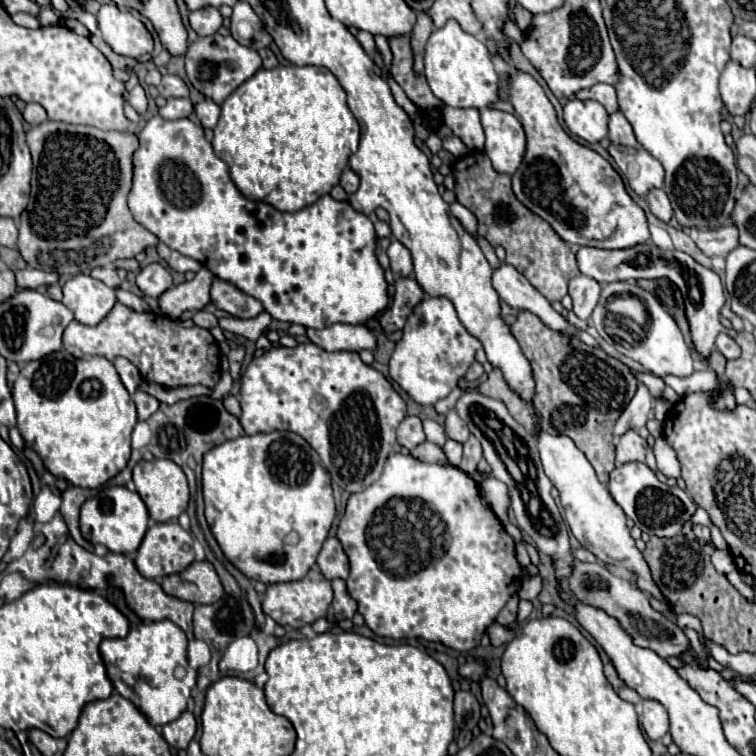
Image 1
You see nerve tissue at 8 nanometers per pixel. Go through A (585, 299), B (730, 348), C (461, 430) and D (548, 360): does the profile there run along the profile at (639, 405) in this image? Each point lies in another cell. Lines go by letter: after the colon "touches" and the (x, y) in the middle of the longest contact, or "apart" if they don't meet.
A: apart
B: apart
C: apart
D: touches (621, 412)

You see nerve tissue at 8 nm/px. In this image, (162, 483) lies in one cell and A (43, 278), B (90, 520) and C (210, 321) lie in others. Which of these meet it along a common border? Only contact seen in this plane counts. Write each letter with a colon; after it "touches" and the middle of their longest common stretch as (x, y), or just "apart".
A: apart
B: touches (144, 504)
C: apart

